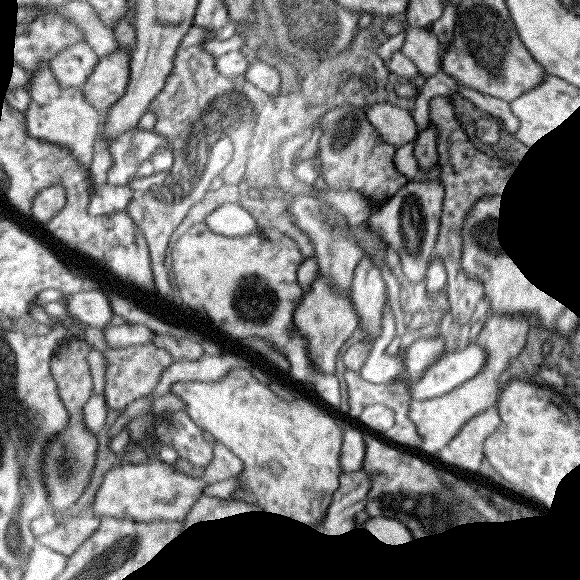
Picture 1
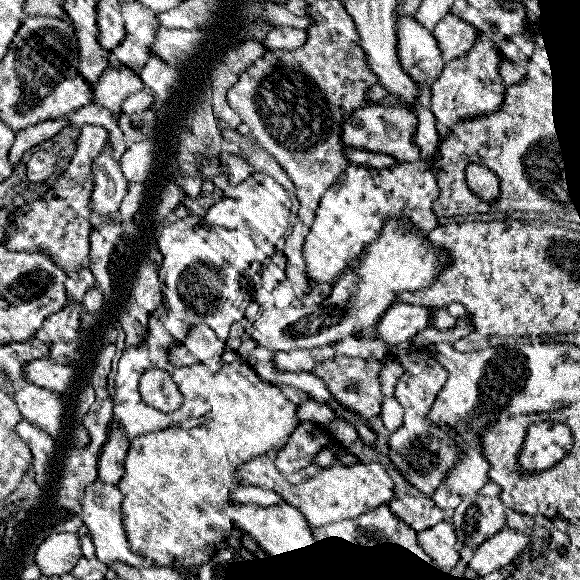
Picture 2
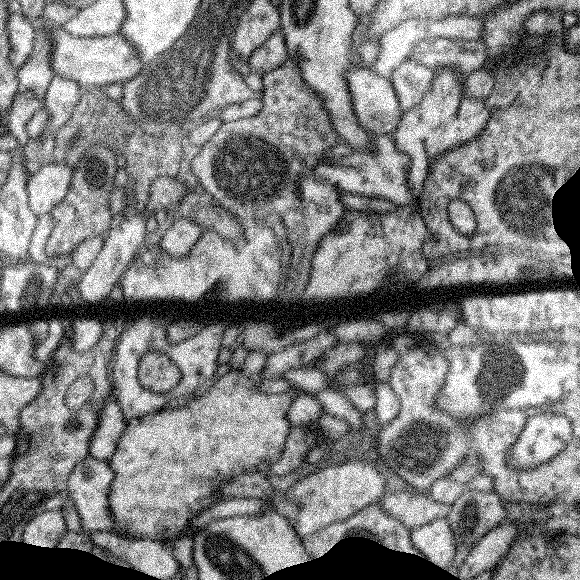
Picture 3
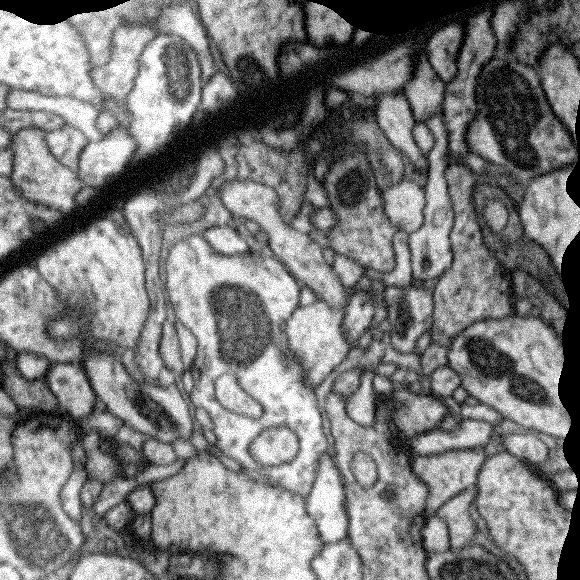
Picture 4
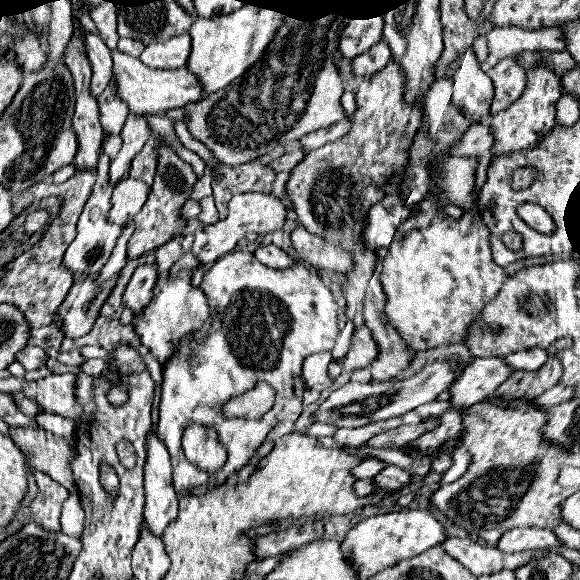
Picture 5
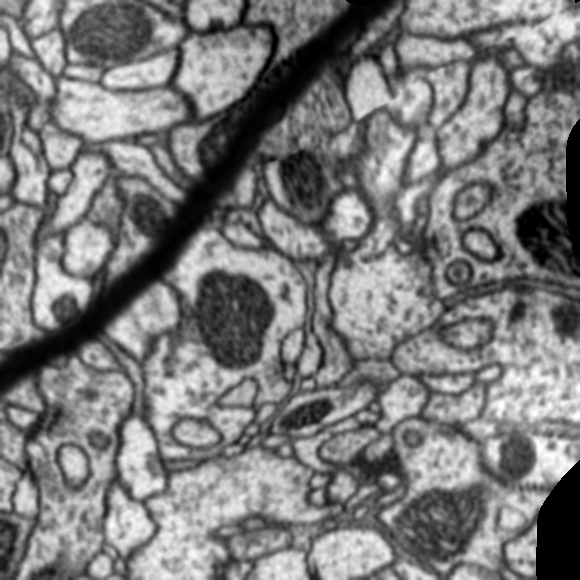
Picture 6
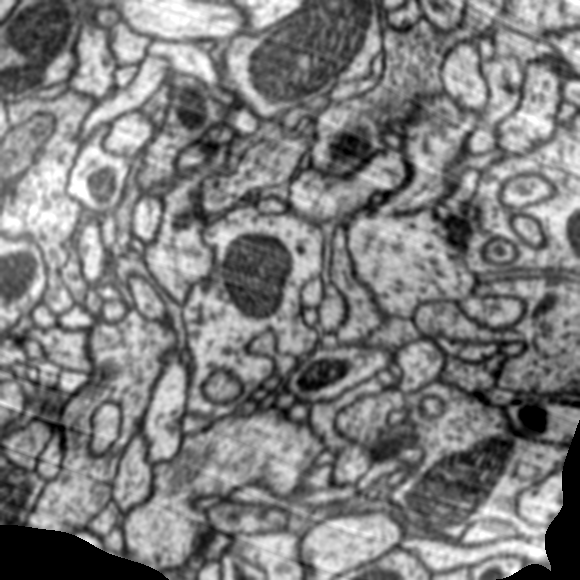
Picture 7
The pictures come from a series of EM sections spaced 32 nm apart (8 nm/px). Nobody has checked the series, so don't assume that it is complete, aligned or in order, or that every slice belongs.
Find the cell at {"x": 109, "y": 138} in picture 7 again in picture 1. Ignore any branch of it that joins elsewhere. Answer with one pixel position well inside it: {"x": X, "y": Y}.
{"x": 396, "y": 126}

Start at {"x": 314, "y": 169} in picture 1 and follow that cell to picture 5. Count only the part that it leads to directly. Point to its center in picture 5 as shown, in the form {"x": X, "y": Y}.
{"x": 190, "y": 210}

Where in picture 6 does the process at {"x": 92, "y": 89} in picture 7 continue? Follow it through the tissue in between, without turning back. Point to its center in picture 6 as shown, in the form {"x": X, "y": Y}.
{"x": 32, "y": 170}

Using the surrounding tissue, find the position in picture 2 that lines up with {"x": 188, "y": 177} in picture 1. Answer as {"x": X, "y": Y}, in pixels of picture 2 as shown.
{"x": 277, "y": 126}

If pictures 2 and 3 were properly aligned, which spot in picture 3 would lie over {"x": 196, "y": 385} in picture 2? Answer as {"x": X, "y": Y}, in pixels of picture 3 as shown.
{"x": 191, "y": 359}

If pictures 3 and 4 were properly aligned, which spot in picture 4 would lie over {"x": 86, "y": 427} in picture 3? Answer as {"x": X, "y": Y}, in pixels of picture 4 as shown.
{"x": 351, "y": 510}

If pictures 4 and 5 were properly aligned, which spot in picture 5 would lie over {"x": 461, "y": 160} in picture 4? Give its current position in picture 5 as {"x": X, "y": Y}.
{"x": 83, "y": 167}

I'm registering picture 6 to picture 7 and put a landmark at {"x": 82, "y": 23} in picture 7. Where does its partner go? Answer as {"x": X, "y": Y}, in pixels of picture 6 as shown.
{"x": 14, "y": 130}

